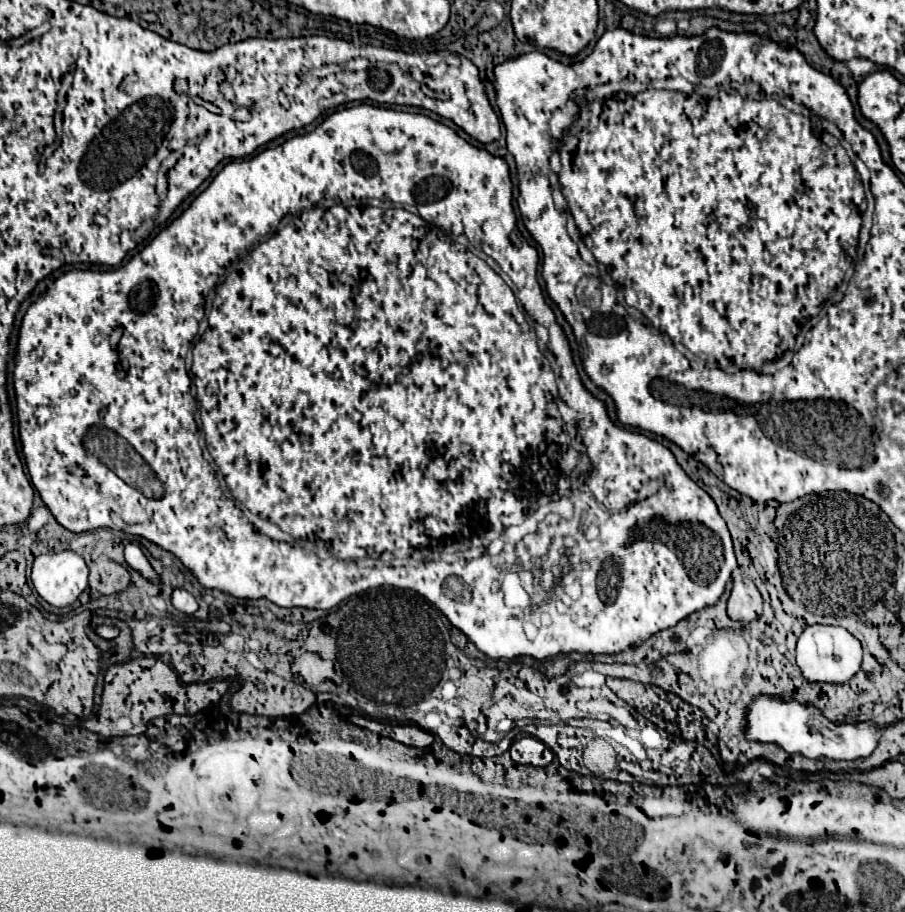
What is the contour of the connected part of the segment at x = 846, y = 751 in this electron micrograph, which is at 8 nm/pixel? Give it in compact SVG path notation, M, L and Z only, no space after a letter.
M761 694L753 698L745 708L743 736L759 744L775 744L787 754L801 754L809 760L831 758L831 760L863 760L873 754L879 744L879 730L871 720L857 722L833 722L823 716L823 712L811 704L801 704L783 694Z

